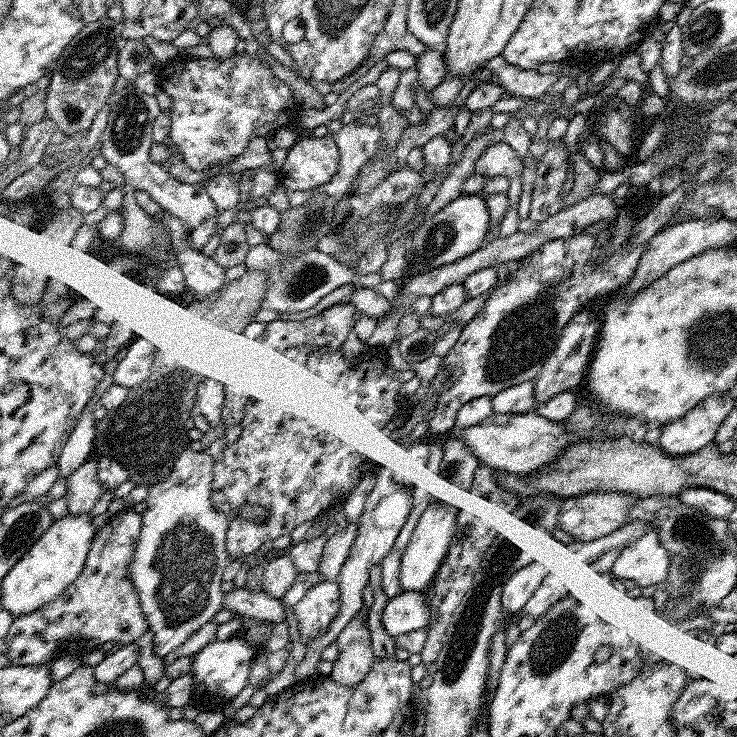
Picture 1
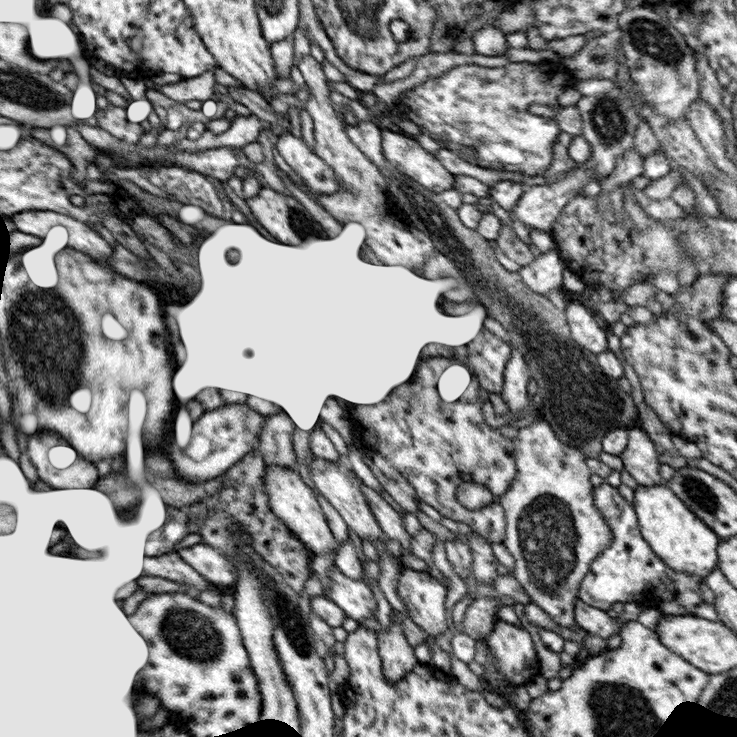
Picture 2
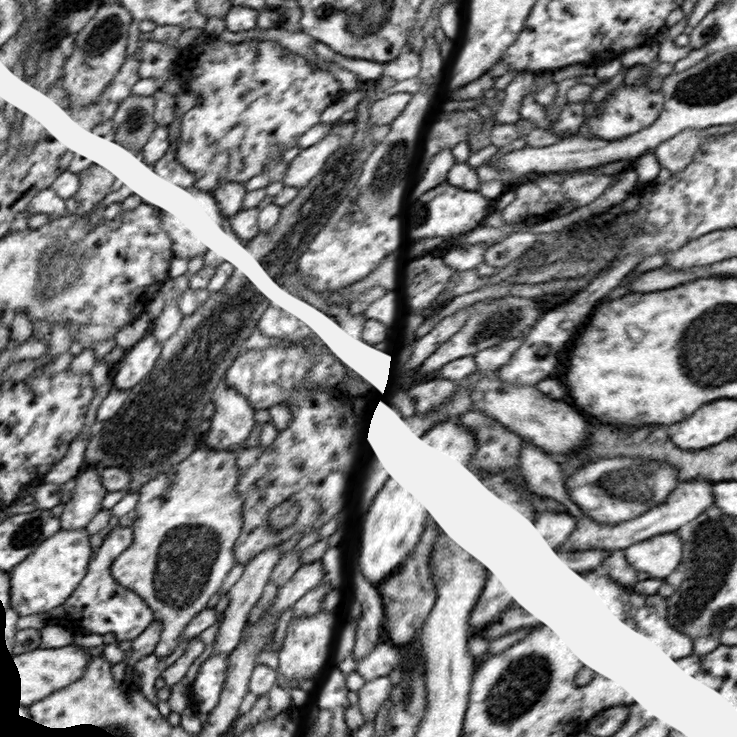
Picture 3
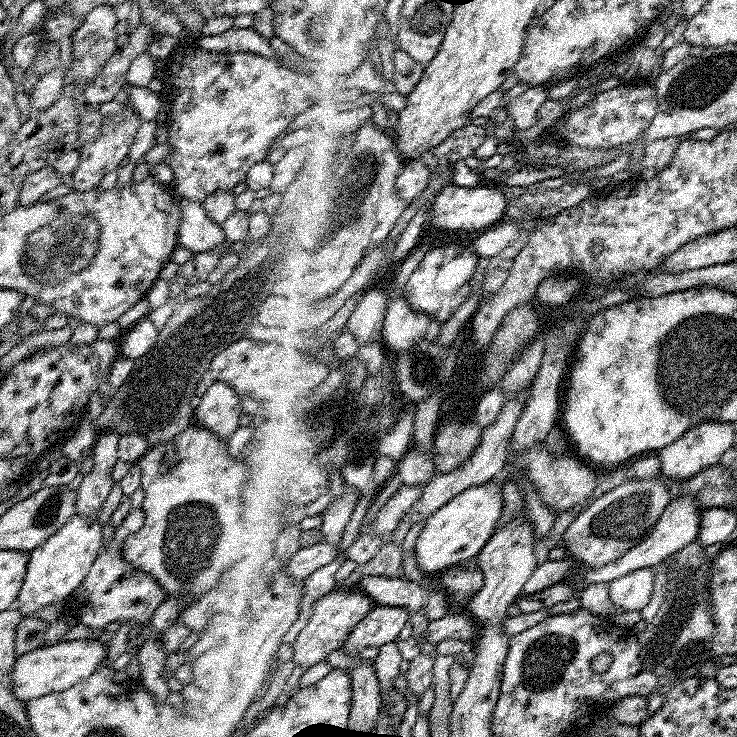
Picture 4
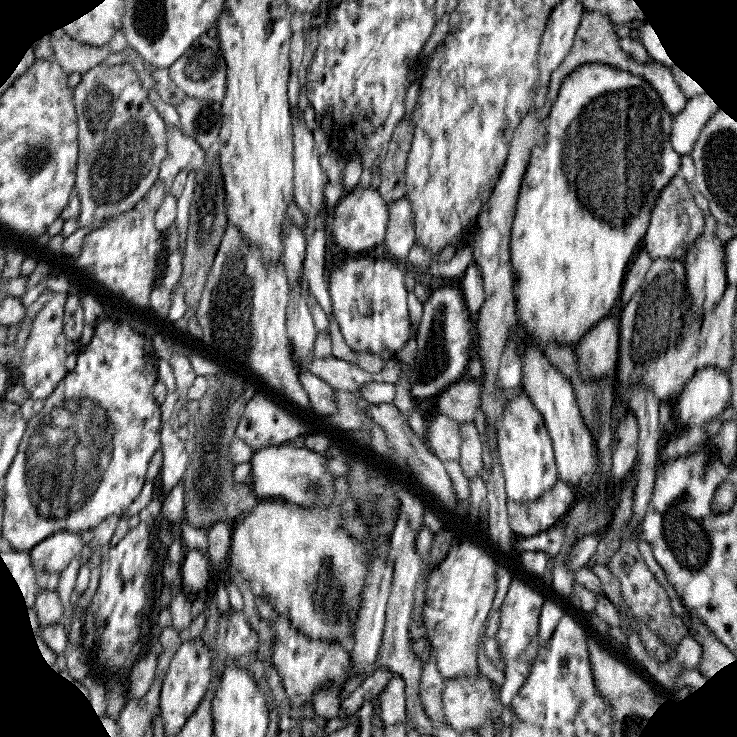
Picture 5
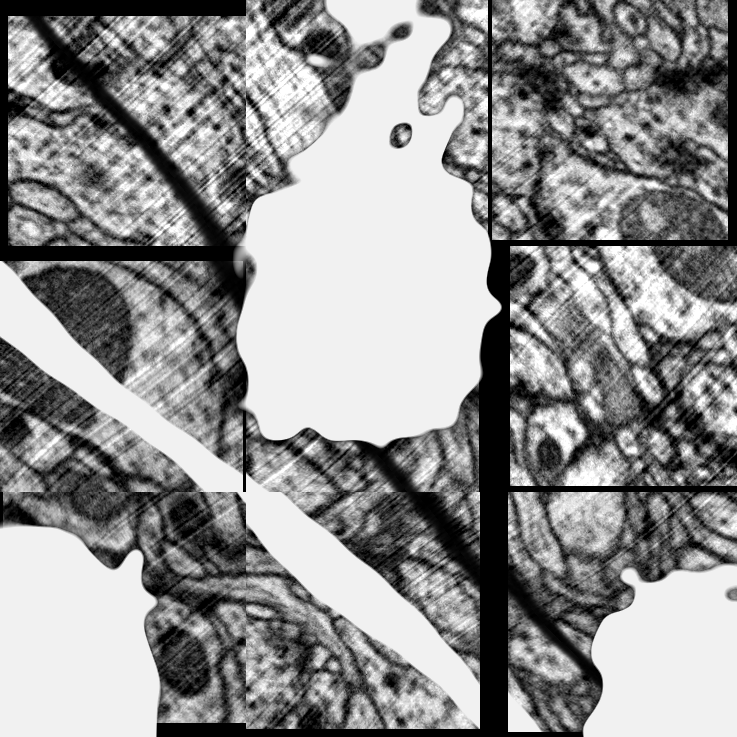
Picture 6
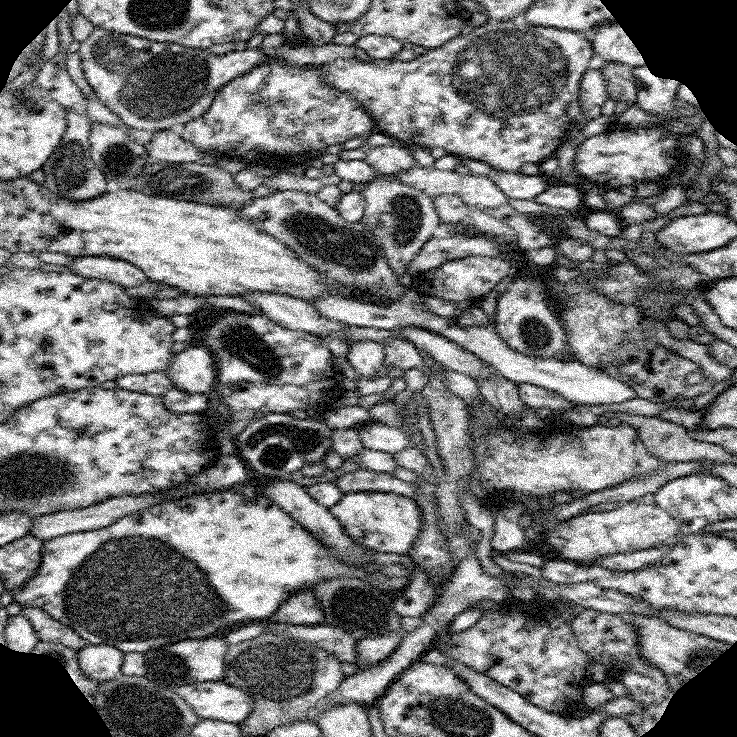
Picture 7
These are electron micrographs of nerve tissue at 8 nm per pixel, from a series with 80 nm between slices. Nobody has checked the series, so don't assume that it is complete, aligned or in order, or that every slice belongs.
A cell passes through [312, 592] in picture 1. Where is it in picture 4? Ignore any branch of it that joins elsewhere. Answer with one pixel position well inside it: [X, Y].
[334, 615]

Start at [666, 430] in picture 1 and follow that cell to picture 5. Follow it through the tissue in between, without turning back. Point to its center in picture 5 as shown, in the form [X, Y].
[676, 224]

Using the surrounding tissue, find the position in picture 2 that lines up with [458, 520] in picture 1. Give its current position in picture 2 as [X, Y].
[273, 497]

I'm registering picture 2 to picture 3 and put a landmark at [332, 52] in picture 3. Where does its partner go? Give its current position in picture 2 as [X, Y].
[400, 69]

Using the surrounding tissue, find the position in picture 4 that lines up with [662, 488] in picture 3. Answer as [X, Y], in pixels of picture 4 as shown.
[646, 519]

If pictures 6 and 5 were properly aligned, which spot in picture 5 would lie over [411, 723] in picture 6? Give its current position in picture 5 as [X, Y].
[571, 716]

